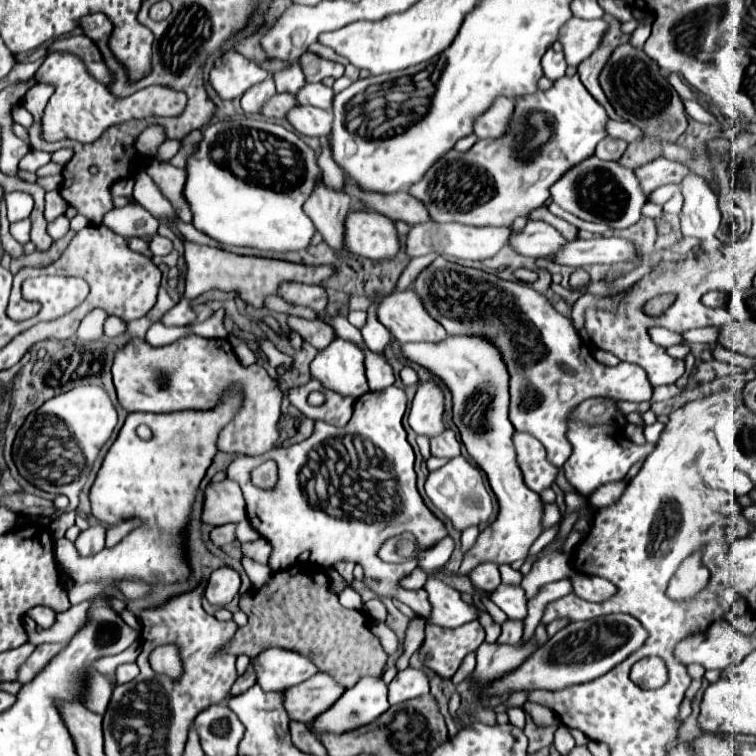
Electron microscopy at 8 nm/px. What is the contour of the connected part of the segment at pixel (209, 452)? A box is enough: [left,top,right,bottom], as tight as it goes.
[55,388,241,586]

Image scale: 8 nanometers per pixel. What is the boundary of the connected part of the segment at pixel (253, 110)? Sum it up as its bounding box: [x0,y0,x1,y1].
[241,76,273,114]

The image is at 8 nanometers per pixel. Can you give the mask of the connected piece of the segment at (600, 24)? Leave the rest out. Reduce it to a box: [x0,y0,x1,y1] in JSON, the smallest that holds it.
[559,18,607,66]

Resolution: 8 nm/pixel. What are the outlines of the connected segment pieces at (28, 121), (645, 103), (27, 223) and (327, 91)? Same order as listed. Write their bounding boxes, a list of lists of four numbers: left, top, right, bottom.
[[12,105,33,128],[599,44,687,170],[11,220,31,244],[297,84,333,110]]

